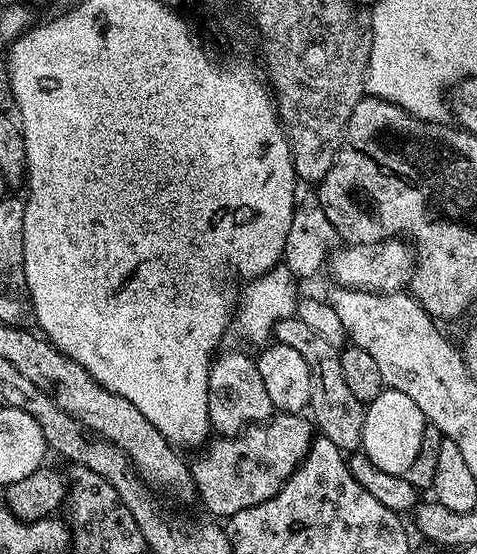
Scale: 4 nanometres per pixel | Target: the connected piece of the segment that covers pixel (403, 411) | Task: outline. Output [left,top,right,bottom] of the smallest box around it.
[361,391,426,476]

